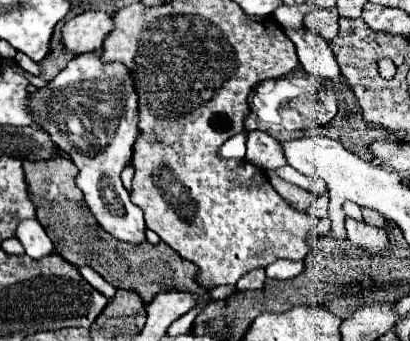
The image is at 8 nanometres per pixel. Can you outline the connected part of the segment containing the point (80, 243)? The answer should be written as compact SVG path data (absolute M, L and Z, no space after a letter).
M52 158L40 160L24 166L28 192L36 202L36 220L44 226L48 238L56 246L56 254L60 254L72 266L92 266L100 276L104 276L116 288L134 288L144 302L148 304L160 290L190 290L194 294L206 292L196 284L196 266L184 258L180 258L170 246L164 242L150 244L142 242L140 246L132 246L128 242L120 242L112 238L104 228L92 218L84 202L84 194L76 186L76 166L68 158Z

